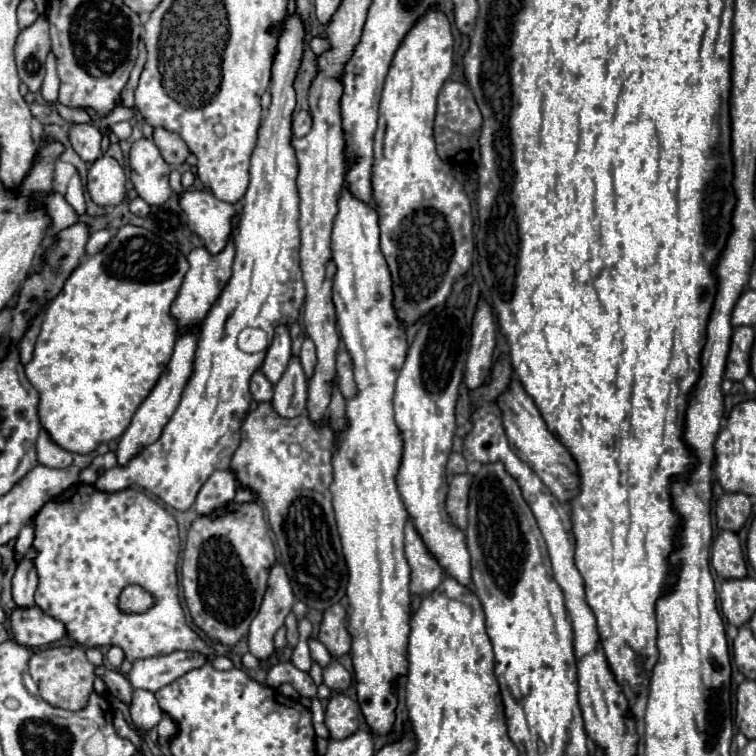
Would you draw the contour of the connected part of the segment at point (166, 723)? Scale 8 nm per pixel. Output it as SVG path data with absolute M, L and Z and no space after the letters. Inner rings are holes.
M164 714L164 716L162 716L162 720L158 722L156 730L158 730L158 736L162 736L162 738L170 740L170 738L176 734L176 724L174 724L174 720L170 720L170 718Z

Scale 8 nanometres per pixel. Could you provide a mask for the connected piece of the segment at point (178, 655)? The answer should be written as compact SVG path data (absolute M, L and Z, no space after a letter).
M172 652L166 656L136 660L128 674L132 688L142 688L156 692L172 680L180 678L184 672L198 668L206 662L198 652Z

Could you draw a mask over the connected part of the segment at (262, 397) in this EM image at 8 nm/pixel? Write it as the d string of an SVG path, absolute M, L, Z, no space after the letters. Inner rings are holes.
M258 370L252 380L250 380L250 392L252 392L252 398L256 402L270 402L272 400L272 394L274 394L274 386L270 384L270 380Z

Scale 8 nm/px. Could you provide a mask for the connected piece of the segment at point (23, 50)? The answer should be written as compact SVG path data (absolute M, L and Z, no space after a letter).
M40 16L32 26L24 28L16 40L18 76L30 92L40 90L44 80L44 60L50 52L48 20Z

